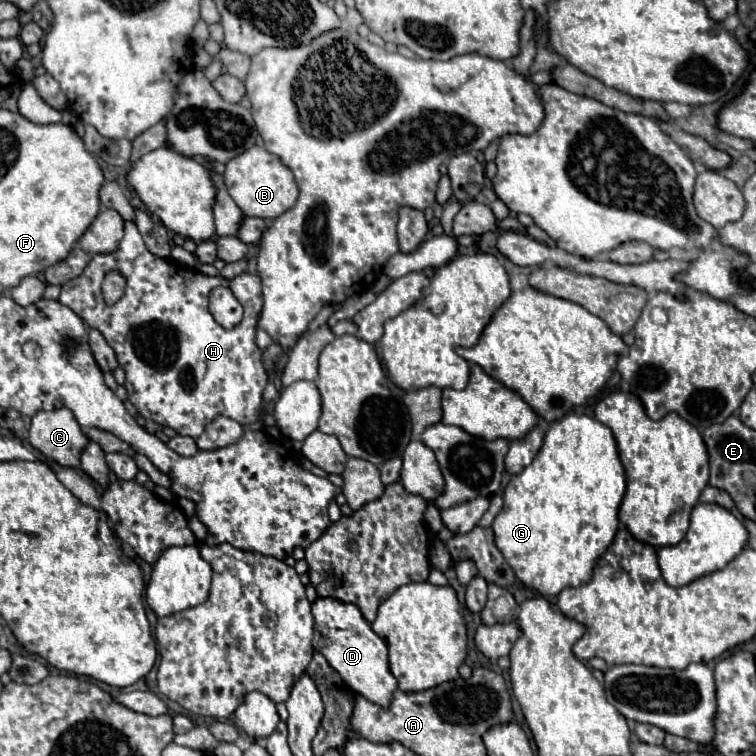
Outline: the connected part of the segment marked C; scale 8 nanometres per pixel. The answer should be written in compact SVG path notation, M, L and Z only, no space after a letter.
M56 408L32 416L28 442L58 464L78 468L88 438L84 438L80 424L68 408Z

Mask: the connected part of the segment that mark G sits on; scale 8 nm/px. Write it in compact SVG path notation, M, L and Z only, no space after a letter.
M568 414L562 420L550 424L544 444L532 464L520 474L512 476L504 488L504 506L492 524L496 546L512 566L516 578L540 596L556 596L564 588L582 586L592 580L592 572L600 556L614 540L624 492L626 474L612 430L586 414Z

